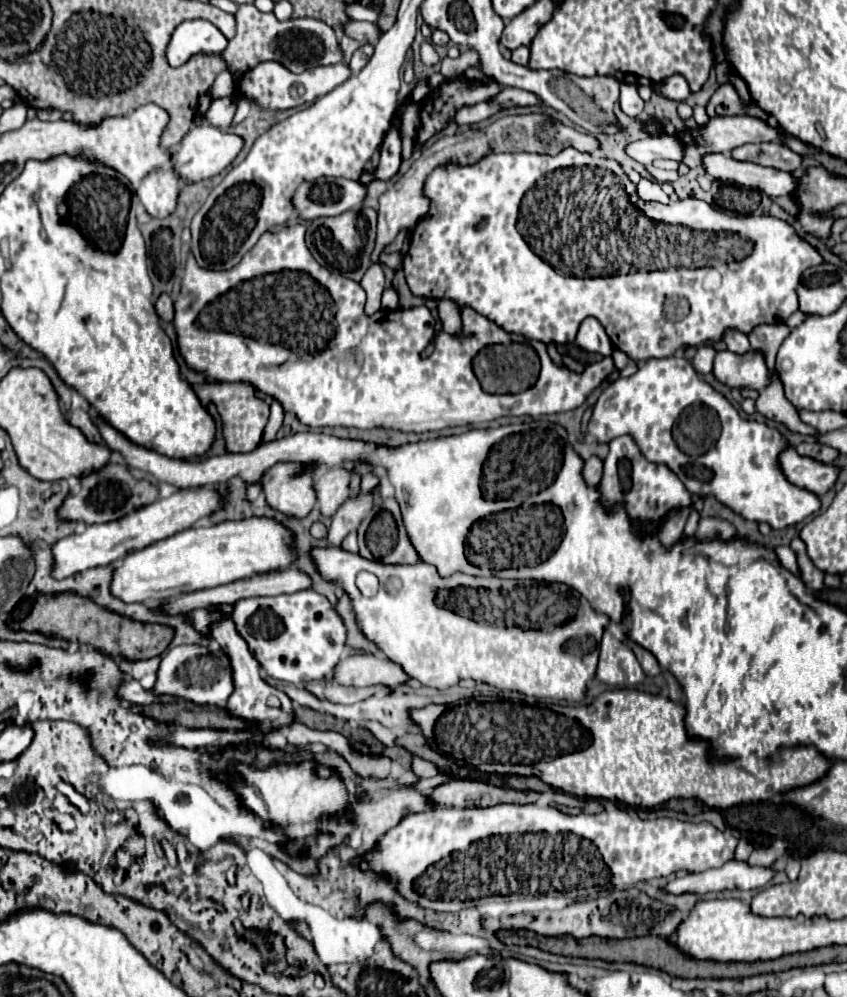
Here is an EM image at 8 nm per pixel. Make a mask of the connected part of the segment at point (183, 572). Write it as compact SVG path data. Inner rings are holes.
M246 518L182 530L170 538L154 542L142 550L128 552L112 570L110 590L122 602L156 604L184 592L214 588L234 580L248 578L256 572L288 568L294 560L290 552L292 534L270 518Z

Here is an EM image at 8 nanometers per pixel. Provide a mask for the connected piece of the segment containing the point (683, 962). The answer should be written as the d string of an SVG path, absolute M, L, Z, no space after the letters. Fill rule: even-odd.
M498 930L496 932L498 940L504 944L520 944L520 946L536 946L540 950L548 950L552 954L562 954L562 956L580 956L580 958L600 958L606 962L634 962L642 966L650 966L656 970L662 970L670 976L680 976L680 978L746 978L746 976L756 976L756 974L766 974L766 972L782 972L798 966L808 966L808 954L792 954L792 956L782 956L778 960L766 960L766 962L712 962L712 960L694 960L674 946L670 946L664 938L648 936L648 938L598 938L598 936L588 936L588 938L572 938L572 936L560 936L560 938L550 938L550 936L540 936L534 932L526 930Z

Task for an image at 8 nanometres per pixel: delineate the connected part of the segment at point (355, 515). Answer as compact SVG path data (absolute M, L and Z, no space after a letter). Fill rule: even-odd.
M364 474L362 484L360 484L360 494L356 498L348 498L348 502L344 502L338 508L338 512L332 516L332 524L328 528L330 546L340 546L342 540L360 526L360 522L366 518L368 510L372 510L372 506L374 506L374 496L368 494L368 490L372 490L378 482L380 482L380 478L376 474Z

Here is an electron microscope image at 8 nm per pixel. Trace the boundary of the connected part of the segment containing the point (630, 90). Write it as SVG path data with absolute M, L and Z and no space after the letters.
M622 84L620 88L620 108L624 114L636 118L644 110L644 100L638 96L636 86L632 84Z

